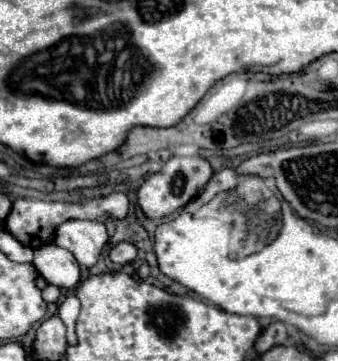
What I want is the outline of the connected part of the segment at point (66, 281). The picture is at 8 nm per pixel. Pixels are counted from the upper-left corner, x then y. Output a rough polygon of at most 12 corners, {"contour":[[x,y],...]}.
{"contour":[[56,243],[34,249],[34,267],[50,285],[72,289],[78,261]]}

